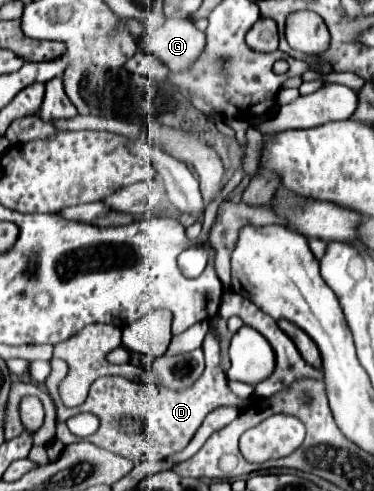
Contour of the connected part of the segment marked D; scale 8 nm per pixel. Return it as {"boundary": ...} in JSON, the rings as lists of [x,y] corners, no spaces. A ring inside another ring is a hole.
{"boundary":[[[214,329],[208,331],[208,335],[204,337],[202,343],[202,351],[206,357],[206,369],[200,375],[200,379],[190,387],[190,389],[170,389],[170,387],[162,387],[162,385],[148,385],[142,381],[130,381],[126,377],[100,377],[92,383],[90,393],[86,397],[86,401],[82,405],[78,405],[76,409],[68,409],[59,397],[58,387],[64,381],[64,377],[68,375],[68,365],[62,359],[52,359],[52,373],[46,379],[46,387],[48,387],[49,395],[52,398],[56,408],[57,430],[56,439],[62,441],[64,445],[80,441],[80,437],[76,437],[74,433],[70,433],[70,429],[66,427],[66,419],[74,417],[78,413],[94,413],[100,419],[100,427],[96,433],[92,433],[90,437],[86,437],[90,443],[110,449],[130,461],[134,461],[136,465],[142,461],[162,461],[168,455],[174,455],[178,451],[182,451],[190,439],[194,437],[196,429],[202,425],[202,421],[206,419],[206,415],[210,411],[214,411],[220,405],[236,405],[236,407],[244,407],[248,405],[248,401],[238,399],[230,389],[228,389],[228,377],[224,373],[224,369],[220,367],[220,339],[218,333]],[[114,417],[134,417],[134,419],[142,419],[144,421],[144,431],[140,435],[126,435],[120,433],[114,425]]]}

